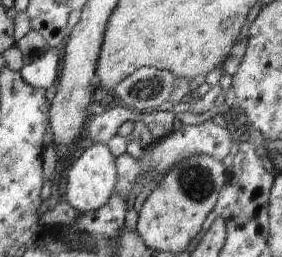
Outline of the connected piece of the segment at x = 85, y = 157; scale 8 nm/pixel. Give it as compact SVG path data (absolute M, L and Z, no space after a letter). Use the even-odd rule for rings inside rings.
M107 144L90 145L77 159L71 159L67 162L62 171L66 177L65 199L69 211L77 213L98 211L116 193L116 181L118 181L116 157L110 152Z

